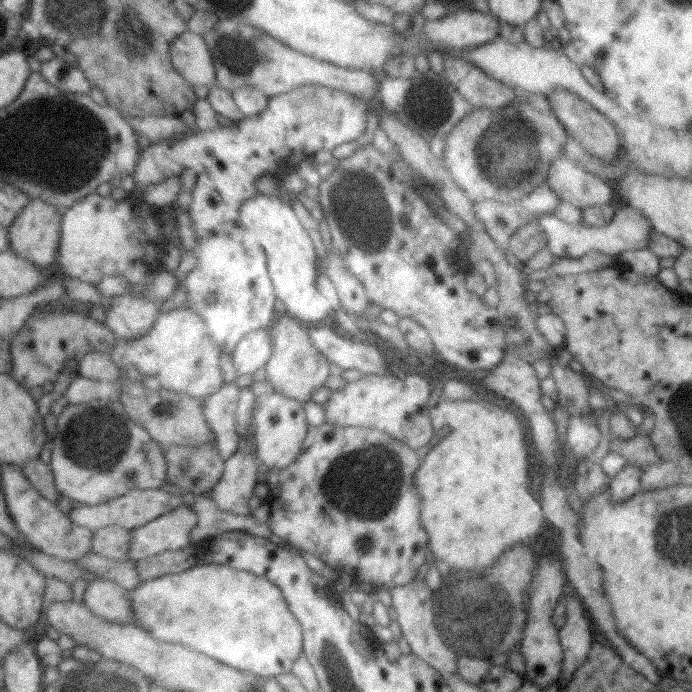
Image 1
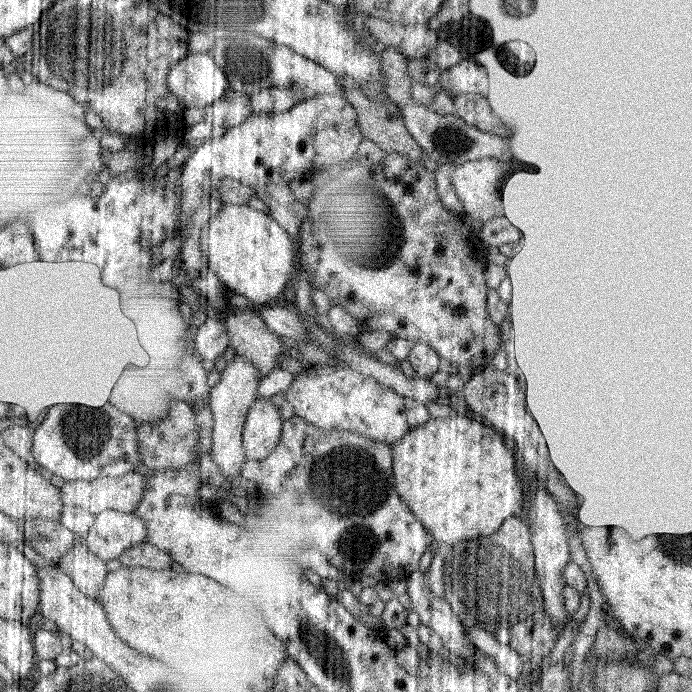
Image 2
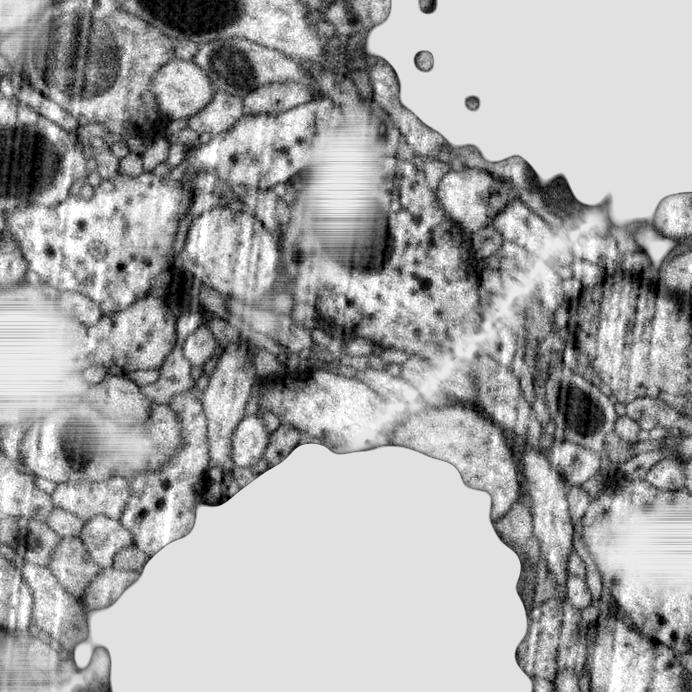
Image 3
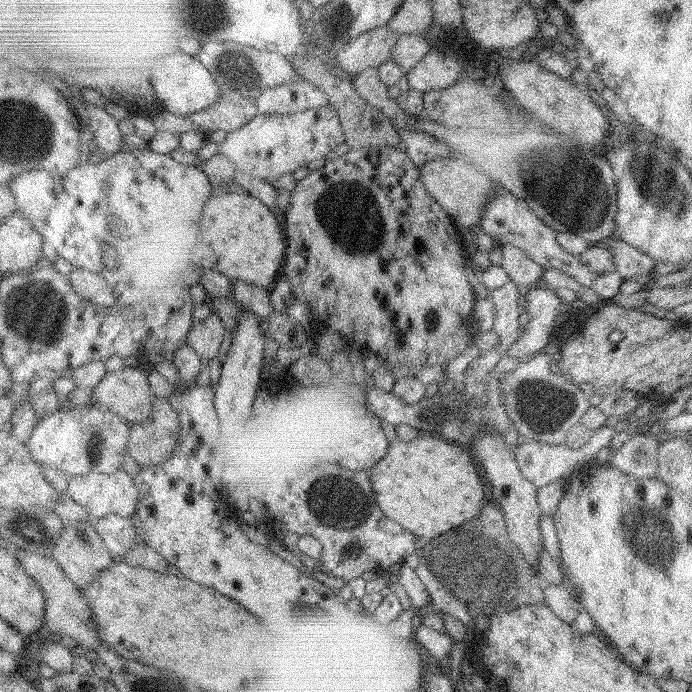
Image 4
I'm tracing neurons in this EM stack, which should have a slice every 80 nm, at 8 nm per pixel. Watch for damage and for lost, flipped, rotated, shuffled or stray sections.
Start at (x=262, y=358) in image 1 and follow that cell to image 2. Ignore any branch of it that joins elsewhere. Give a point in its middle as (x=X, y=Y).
(x=212, y=338)

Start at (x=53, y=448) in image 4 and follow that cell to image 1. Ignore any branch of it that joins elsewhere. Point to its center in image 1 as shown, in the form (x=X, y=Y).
(x=101, y=456)

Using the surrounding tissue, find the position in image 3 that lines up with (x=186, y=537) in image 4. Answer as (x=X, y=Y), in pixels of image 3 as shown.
(x=170, y=532)

